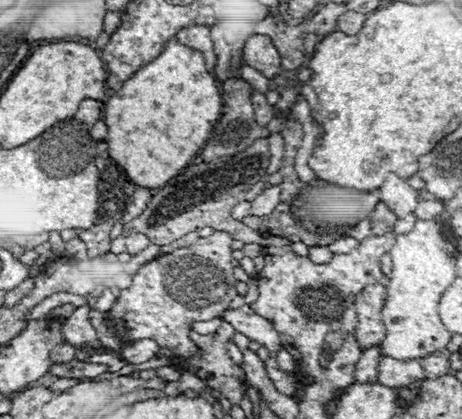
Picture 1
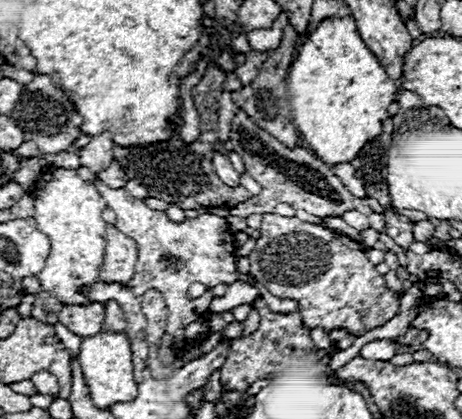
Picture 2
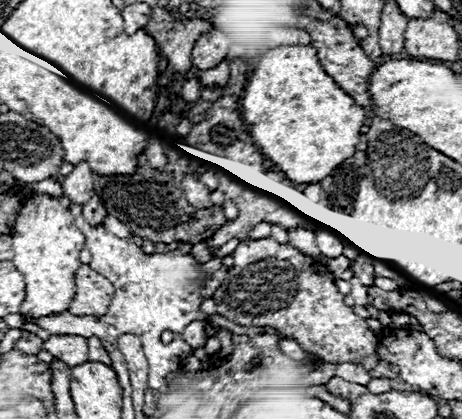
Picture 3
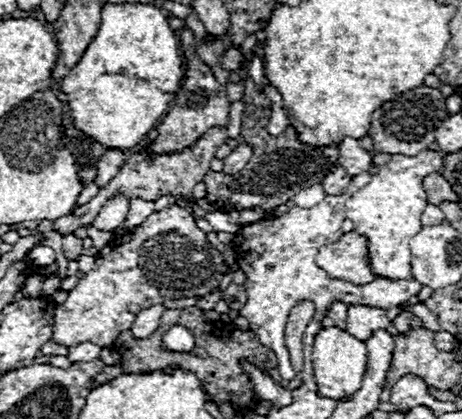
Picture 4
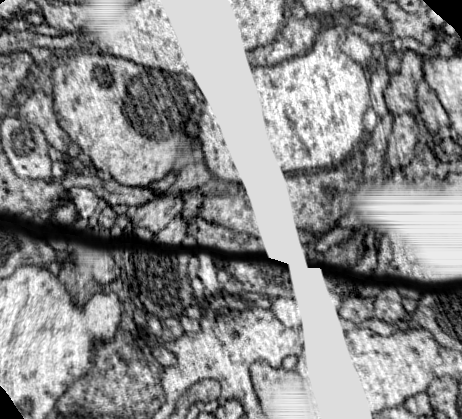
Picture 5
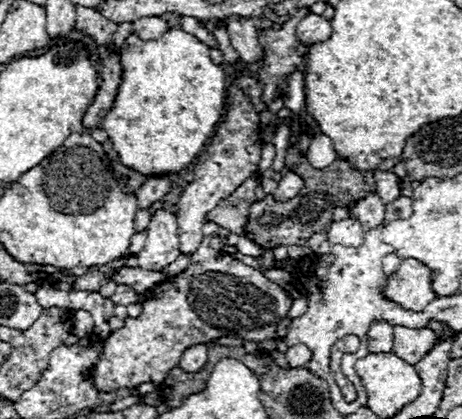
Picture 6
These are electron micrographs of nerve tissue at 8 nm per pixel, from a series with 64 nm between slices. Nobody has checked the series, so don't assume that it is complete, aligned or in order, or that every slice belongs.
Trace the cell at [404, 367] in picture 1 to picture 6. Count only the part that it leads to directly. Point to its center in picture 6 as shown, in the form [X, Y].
[412, 346]

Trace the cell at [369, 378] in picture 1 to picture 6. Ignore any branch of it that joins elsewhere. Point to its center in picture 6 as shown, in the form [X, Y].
[380, 340]

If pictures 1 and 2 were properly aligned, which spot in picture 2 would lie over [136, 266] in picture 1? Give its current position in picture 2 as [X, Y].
[360, 246]

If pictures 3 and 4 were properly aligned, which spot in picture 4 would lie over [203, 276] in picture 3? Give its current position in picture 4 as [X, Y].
[229, 244]

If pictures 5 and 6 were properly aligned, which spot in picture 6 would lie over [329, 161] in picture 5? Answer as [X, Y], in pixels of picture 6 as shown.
[216, 118]

